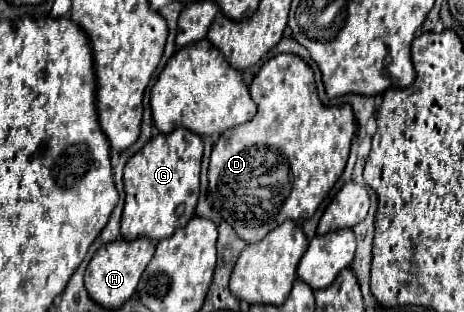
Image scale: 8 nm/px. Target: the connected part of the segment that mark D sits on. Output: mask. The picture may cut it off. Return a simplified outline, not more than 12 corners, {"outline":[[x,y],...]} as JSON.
{"outline":[[295,54],[219,136],[213,208],[245,242],[309,220],[343,174],[349,104]]}

